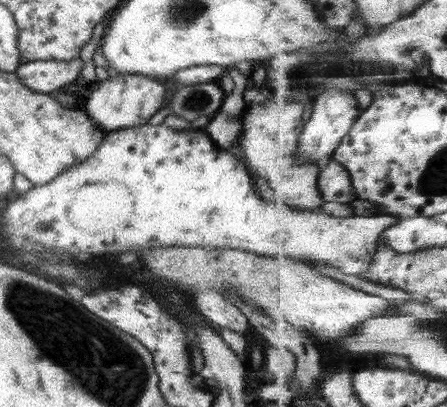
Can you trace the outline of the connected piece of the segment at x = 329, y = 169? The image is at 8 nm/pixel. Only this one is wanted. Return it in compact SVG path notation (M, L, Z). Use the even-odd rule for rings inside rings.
M334 158L325 162L319 177L319 188L327 202L350 203L357 199L352 173Z

